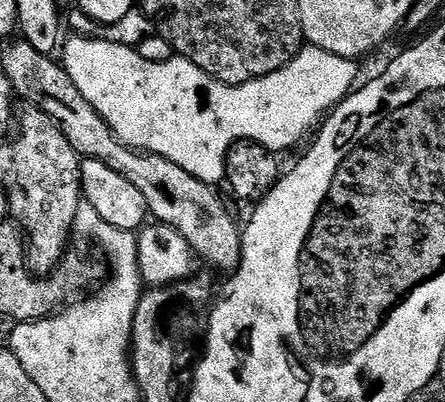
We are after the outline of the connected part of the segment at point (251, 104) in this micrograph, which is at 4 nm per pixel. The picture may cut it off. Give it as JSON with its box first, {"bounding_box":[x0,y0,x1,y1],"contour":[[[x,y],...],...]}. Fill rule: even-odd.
{"bounding_box":[62,34,358,186],"contour":[[[72,34],[69,37],[62,44],[62,63],[66,74],[70,74],[74,86],[82,90],[82,98],[86,98],[86,102],[98,110],[113,134],[126,147],[135,148],[138,152],[158,154],[174,162],[174,166],[182,166],[186,174],[194,174],[194,178],[213,186],[225,183],[224,163],[228,151],[238,141],[254,140],[271,152],[283,154],[308,131],[311,133],[325,119],[326,114],[341,104],[358,84],[357,61],[311,46],[301,48],[290,63],[274,70],[274,74],[266,74],[245,84],[223,84],[194,66],[194,62],[175,55],[170,44],[157,35],[148,37],[136,48],[116,45],[92,34]]]}

